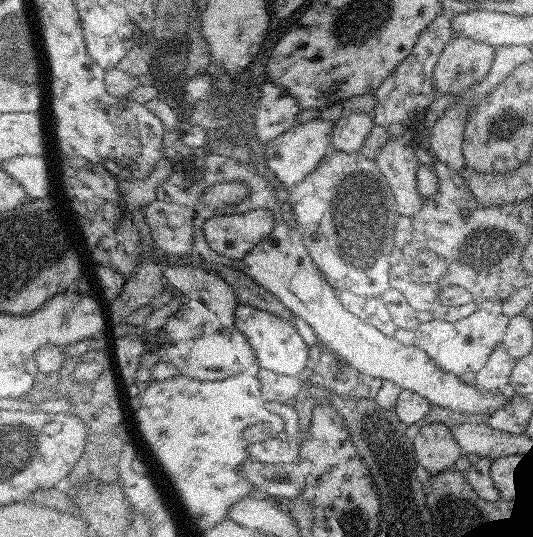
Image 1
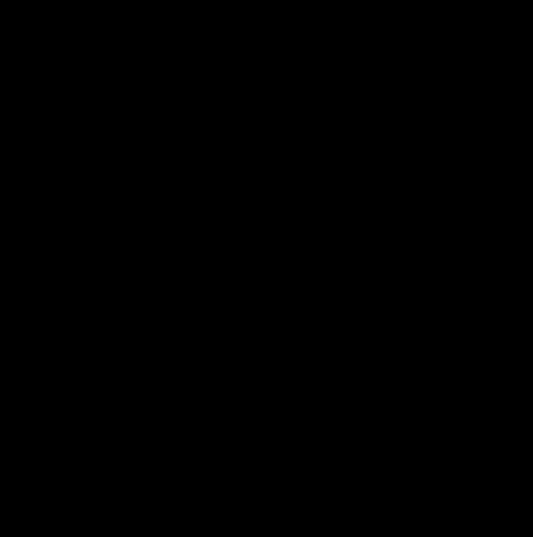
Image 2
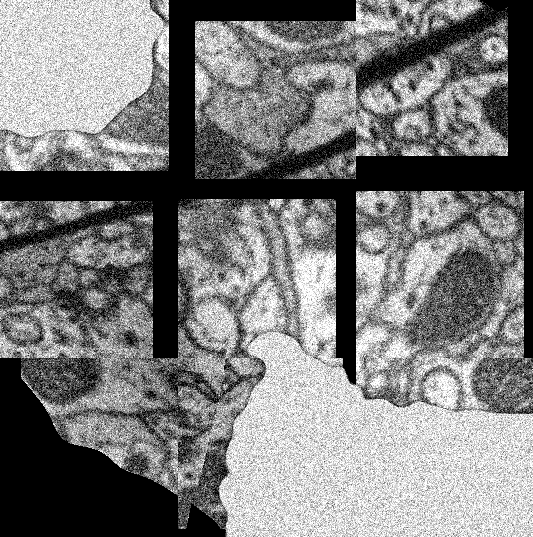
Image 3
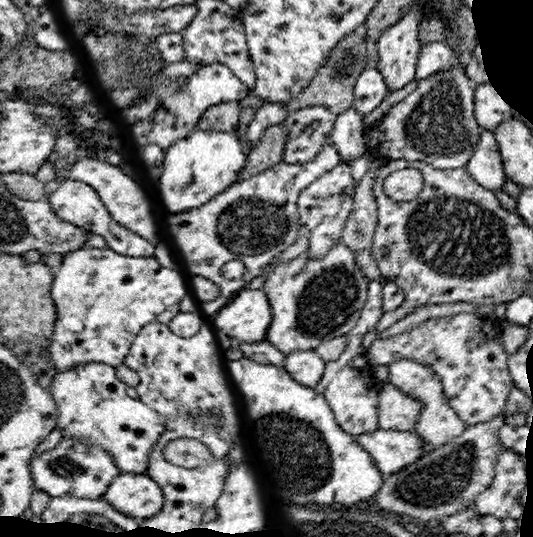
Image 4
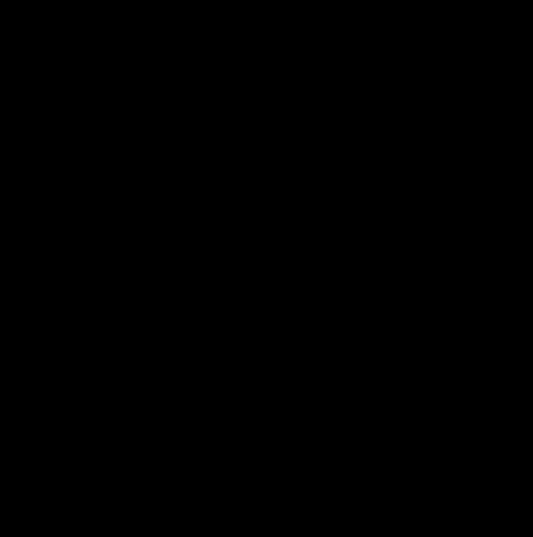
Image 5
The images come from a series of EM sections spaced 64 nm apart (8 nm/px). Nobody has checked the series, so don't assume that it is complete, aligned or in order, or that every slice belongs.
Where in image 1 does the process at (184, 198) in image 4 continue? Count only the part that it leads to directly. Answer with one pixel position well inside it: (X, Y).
(280, 348)

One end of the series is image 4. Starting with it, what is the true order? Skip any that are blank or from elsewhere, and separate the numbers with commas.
4, 3, 1

